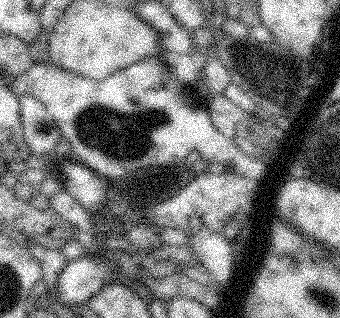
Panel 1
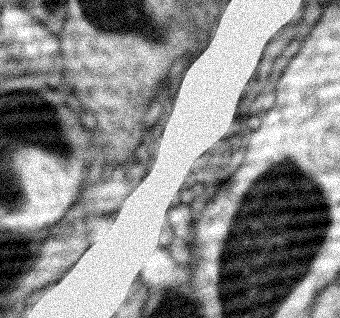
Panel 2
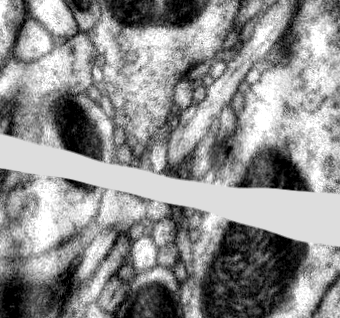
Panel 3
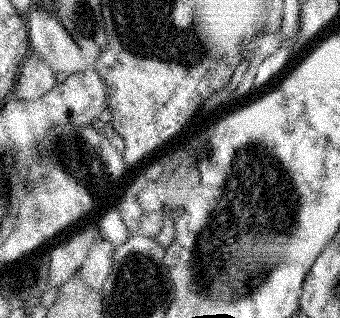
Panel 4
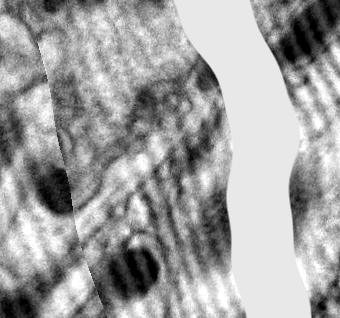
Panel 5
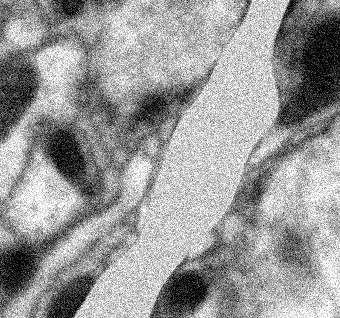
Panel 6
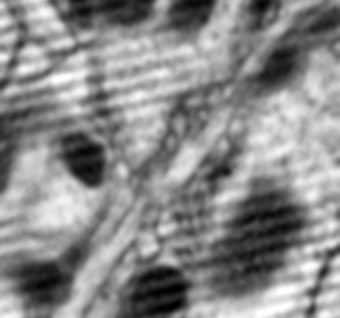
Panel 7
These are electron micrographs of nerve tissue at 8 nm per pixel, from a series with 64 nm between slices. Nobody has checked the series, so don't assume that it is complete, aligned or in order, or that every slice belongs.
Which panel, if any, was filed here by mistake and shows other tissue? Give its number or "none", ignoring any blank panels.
1

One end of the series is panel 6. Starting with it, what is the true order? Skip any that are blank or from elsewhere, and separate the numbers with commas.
6, 5, 7, 3, 4, 2

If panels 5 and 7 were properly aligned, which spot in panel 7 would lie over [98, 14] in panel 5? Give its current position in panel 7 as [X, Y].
[137, 28]

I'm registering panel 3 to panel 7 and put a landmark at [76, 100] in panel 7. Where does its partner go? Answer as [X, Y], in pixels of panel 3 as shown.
[79, 81]

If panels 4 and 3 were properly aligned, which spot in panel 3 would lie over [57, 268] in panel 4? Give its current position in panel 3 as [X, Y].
[65, 303]

